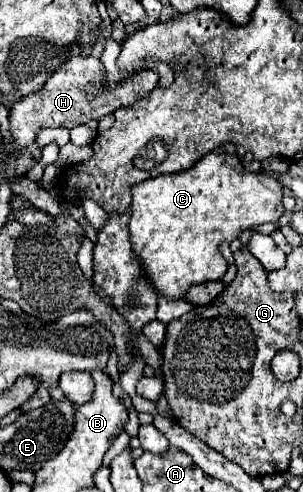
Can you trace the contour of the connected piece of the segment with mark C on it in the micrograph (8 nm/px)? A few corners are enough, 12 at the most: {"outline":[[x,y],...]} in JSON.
{"outline":[[237,156],[133,184],[131,248],[159,296],[223,278],[223,240],[283,216]]}

